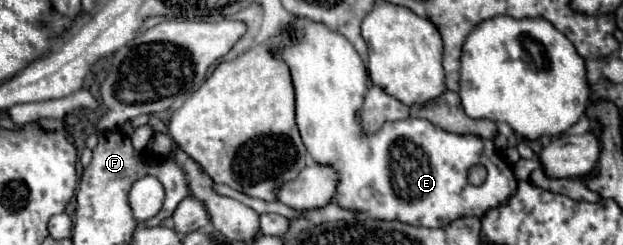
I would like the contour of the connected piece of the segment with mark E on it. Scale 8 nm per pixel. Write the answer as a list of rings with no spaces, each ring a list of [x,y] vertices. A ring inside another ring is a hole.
[[[302,17],[290,23],[288,29],[294,29],[300,37],[294,39],[290,47],[278,51],[278,57],[282,57],[288,63],[292,73],[292,83],[296,89],[296,123],[312,159],[318,165],[328,165],[338,173],[334,201],[340,207],[364,213],[366,217],[380,221],[398,219],[414,227],[444,227],[458,217],[466,217],[466,215],[482,217],[486,211],[506,205],[508,199],[516,193],[518,179],[510,163],[498,157],[494,143],[488,139],[480,139],[474,135],[446,133],[426,119],[412,119],[412,117],[404,121],[388,123],[388,127],[382,127],[370,139],[362,131],[358,119],[358,111],[362,107],[368,87],[368,71],[360,55],[356,53],[354,45],[350,45],[346,37],[328,29],[326,25]],[[476,163],[488,169],[488,177],[482,185],[470,185],[466,179],[468,169]]]

